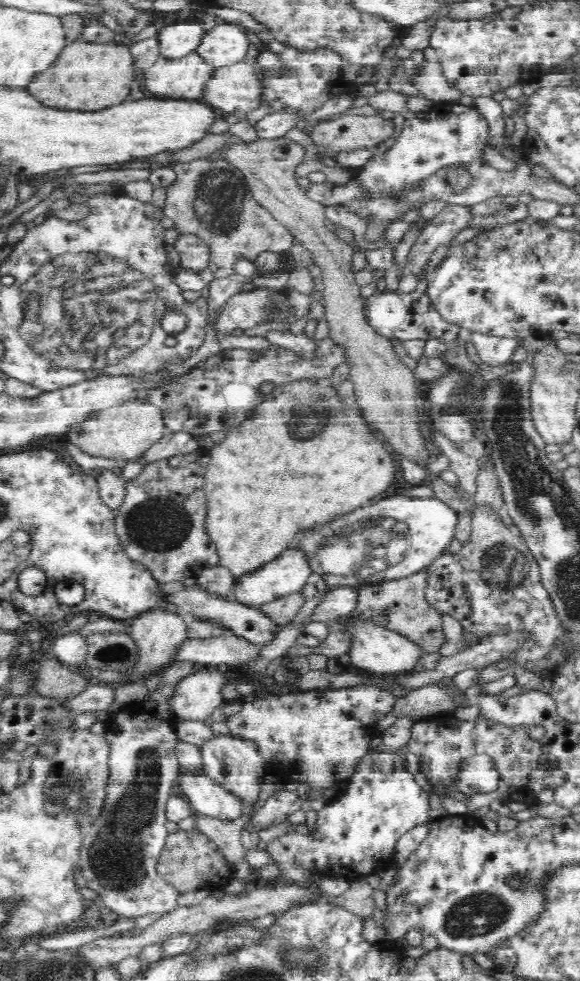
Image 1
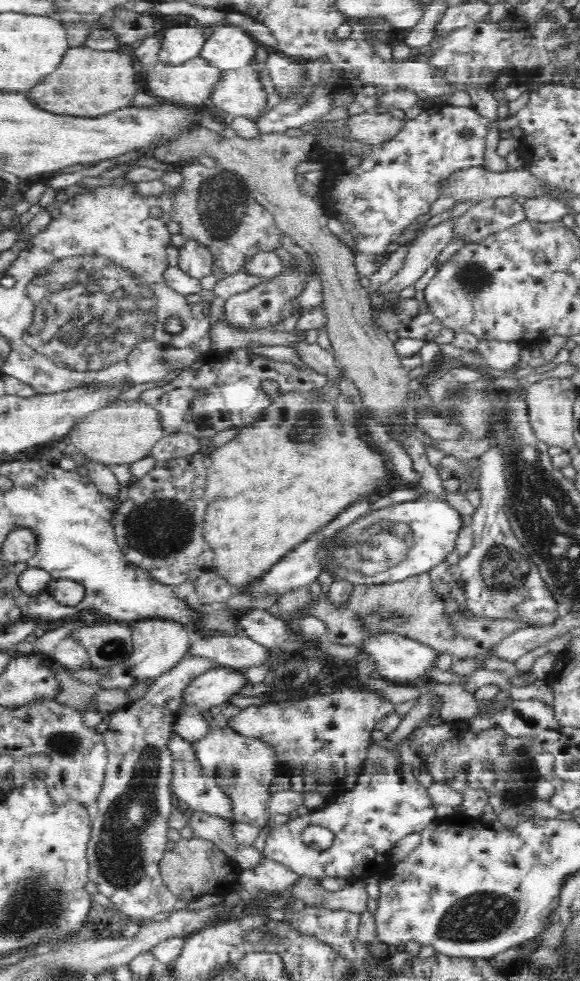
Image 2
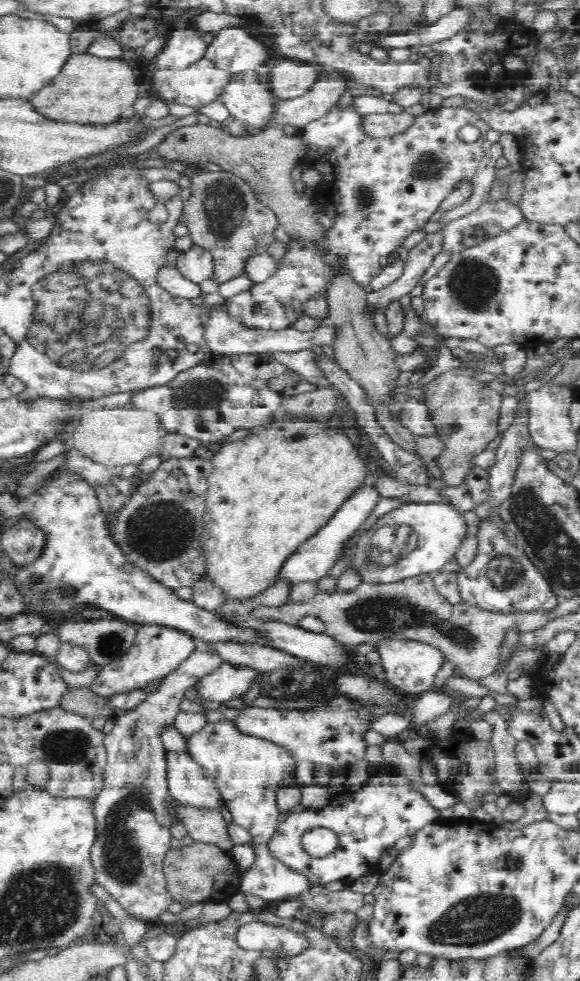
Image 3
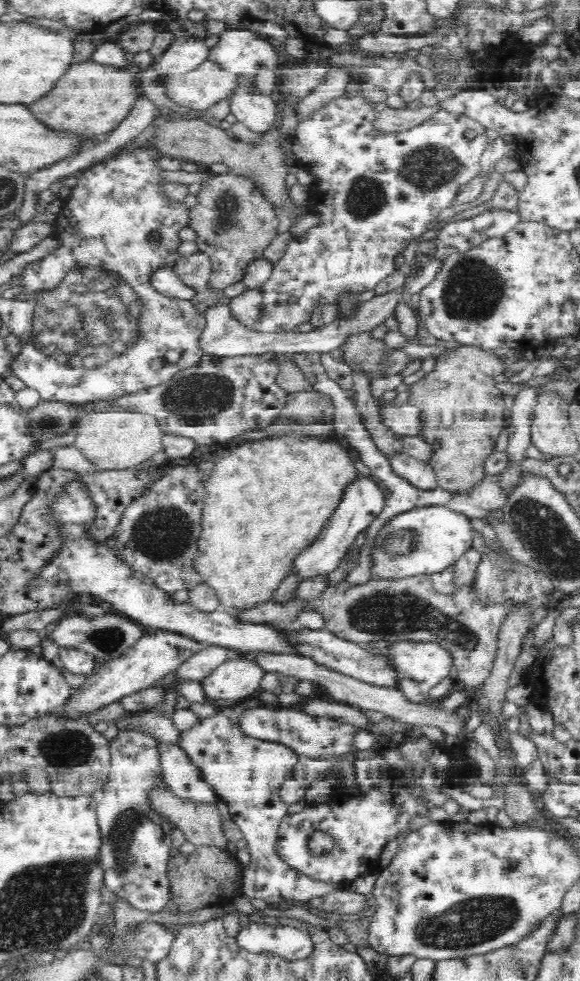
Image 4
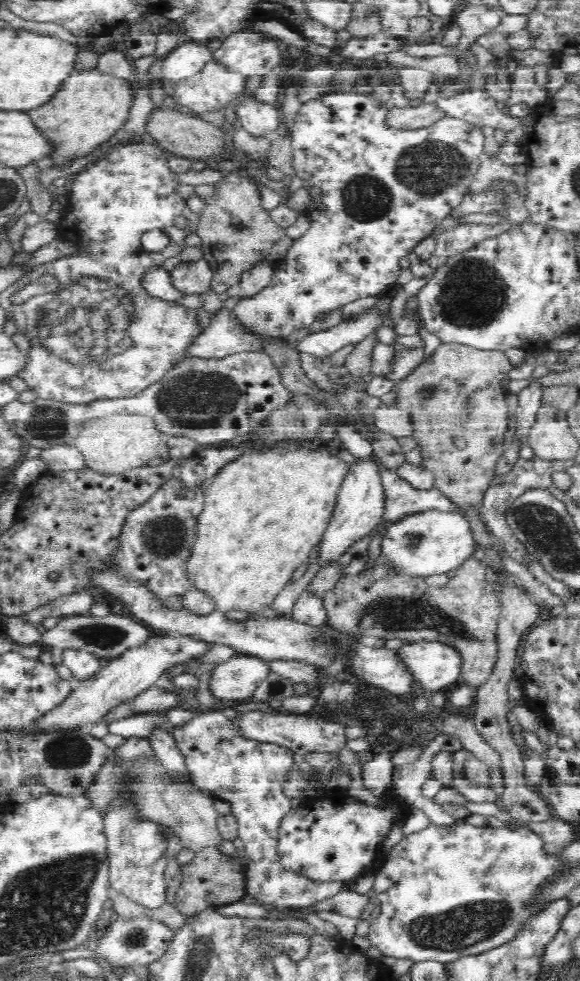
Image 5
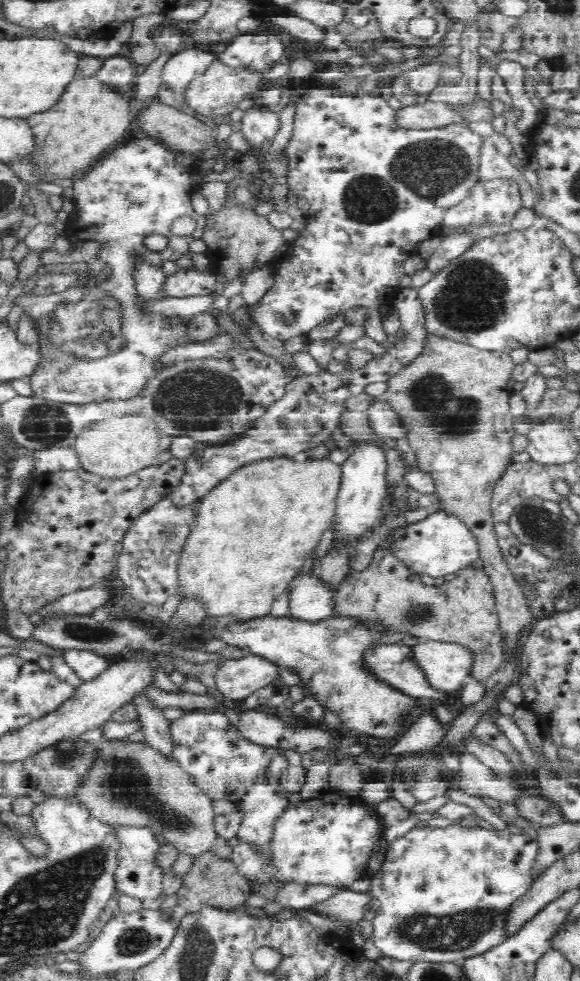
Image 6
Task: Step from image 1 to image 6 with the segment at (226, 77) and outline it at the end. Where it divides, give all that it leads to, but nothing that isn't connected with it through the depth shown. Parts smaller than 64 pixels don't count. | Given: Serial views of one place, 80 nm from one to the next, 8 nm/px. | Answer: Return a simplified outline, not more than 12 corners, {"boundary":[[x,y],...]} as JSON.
{"boundary":[[255,104],[245,108],[240,134],[248,148],[272,142],[279,114]]}

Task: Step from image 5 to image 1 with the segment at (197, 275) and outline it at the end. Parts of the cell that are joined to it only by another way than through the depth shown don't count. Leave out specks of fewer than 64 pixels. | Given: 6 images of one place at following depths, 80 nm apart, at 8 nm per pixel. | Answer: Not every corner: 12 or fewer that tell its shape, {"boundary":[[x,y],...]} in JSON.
{"boundary":[[194,235],[175,242],[179,265],[200,275],[210,264],[211,252]]}

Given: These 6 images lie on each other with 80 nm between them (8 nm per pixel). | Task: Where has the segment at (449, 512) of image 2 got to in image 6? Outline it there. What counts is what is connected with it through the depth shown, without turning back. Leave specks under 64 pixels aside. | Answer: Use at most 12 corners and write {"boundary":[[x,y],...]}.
{"boundary":[[440,510],[400,528],[392,554],[440,581],[472,567],[477,538]]}

